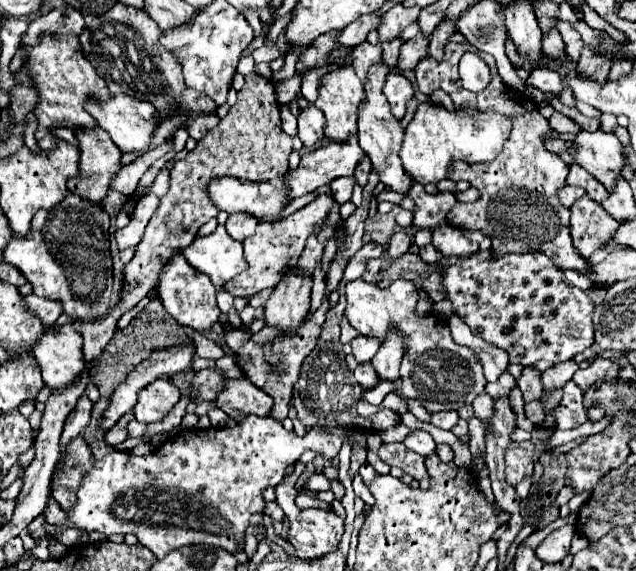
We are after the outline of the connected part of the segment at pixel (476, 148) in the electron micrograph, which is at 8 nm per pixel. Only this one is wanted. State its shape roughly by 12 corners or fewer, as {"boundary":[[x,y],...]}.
{"boundary":[[420,103],[400,159],[416,183],[496,159],[510,119]]}

